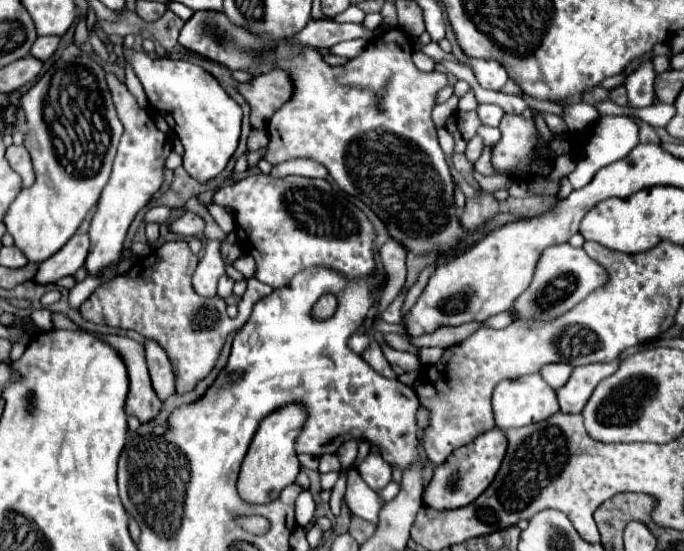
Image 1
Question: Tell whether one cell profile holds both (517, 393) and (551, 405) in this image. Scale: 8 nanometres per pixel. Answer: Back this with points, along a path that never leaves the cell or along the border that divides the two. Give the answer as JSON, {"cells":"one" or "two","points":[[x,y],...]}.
{"cells":"one","points":[[530,392]]}

